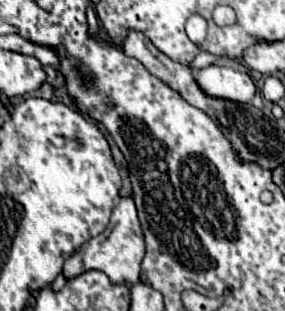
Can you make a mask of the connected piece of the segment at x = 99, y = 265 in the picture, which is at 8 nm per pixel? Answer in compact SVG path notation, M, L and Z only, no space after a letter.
M124 197L114 207L108 229L102 235L84 243L74 255L70 255L64 261L62 275L66 279L74 279L86 271L96 269L96 271L106 273L114 285L126 285L126 283L132 285L132 283L140 281L142 257L144 257L144 239L142 239L142 229L140 229L138 217L136 217L136 207L134 207L134 201L130 197Z

